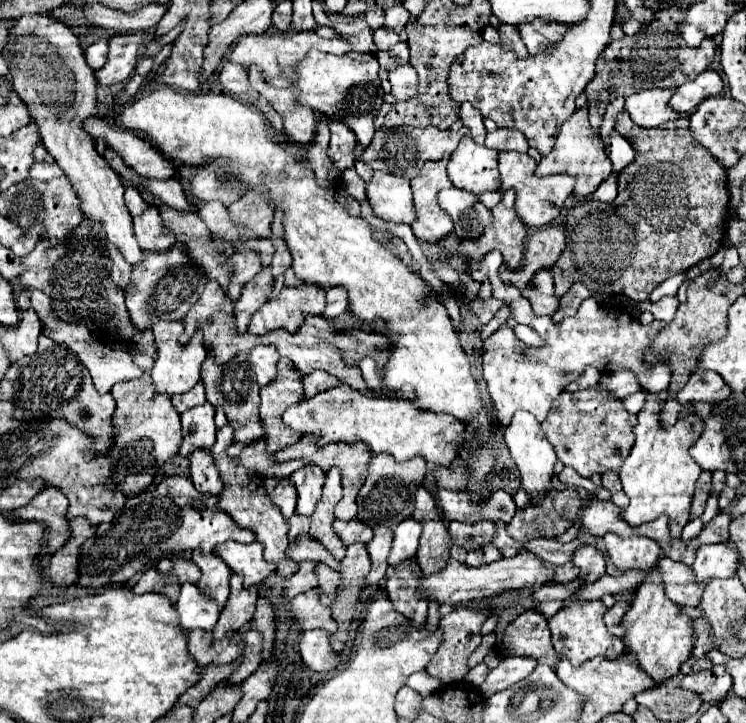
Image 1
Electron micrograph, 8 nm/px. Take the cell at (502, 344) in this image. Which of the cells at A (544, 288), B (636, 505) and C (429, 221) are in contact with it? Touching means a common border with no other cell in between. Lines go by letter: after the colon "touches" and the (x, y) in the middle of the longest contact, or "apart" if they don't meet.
A: touches (532, 308)
B: touches (654, 392)
C: apart

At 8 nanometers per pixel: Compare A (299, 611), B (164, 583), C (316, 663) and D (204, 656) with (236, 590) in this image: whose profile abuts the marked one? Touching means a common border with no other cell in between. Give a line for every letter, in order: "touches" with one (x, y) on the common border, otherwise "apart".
A: apart
B: apart
C: apart
D: touches (222, 638)

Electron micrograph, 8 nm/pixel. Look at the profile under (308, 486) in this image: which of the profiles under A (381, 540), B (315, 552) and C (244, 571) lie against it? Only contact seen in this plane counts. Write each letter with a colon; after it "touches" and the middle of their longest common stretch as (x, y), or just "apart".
A: apart
B: touches (302, 515)
C: apart

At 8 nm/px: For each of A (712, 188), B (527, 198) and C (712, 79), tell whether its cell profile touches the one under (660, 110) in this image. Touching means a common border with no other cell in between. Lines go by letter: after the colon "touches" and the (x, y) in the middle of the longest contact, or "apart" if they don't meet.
A: touches (659, 125)
B: apart
C: touches (671, 107)

